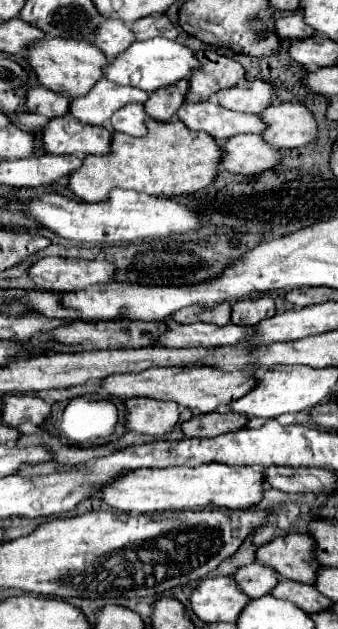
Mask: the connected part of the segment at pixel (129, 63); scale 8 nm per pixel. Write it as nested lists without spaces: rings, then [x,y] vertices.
[[[154,37],[142,43],[134,43],[128,51],[120,53],[108,67],[106,67],[106,79],[118,83],[118,85],[130,85],[140,87],[148,93],[154,93],[160,87],[176,85],[180,79],[190,79],[194,71],[200,69],[200,61],[192,49],[186,45],[180,45],[178,41],[170,41],[164,37]]]

